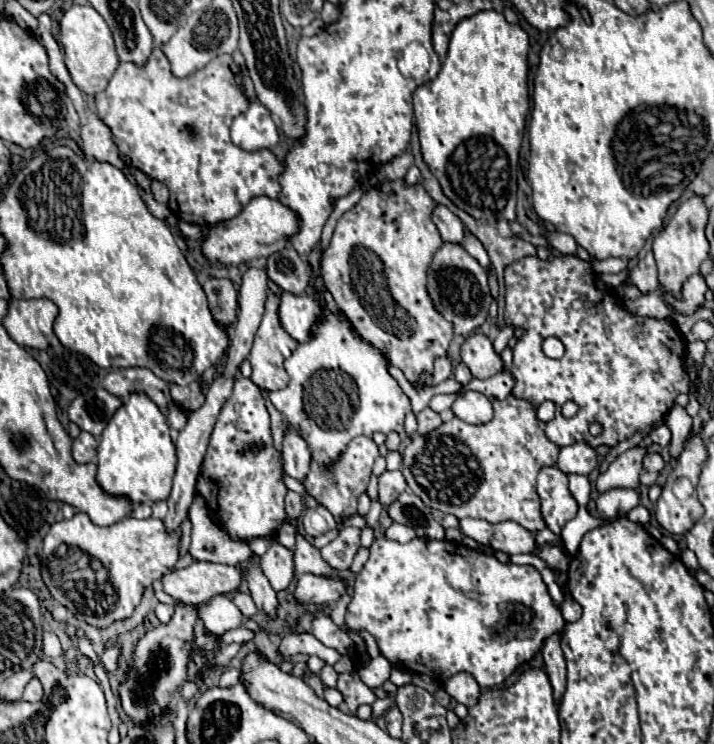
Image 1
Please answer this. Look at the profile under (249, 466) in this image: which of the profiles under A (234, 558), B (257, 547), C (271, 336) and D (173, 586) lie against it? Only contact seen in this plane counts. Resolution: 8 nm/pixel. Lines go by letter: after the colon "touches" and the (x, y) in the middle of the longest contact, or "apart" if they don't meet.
A: touches (218, 521)
B: touches (258, 537)
C: touches (257, 386)
D: apart

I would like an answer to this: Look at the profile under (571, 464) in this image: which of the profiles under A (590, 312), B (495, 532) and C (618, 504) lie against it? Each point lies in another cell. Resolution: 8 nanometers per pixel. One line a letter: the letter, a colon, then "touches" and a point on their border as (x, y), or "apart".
A: touches (577, 441)
B: apart
C: apart

